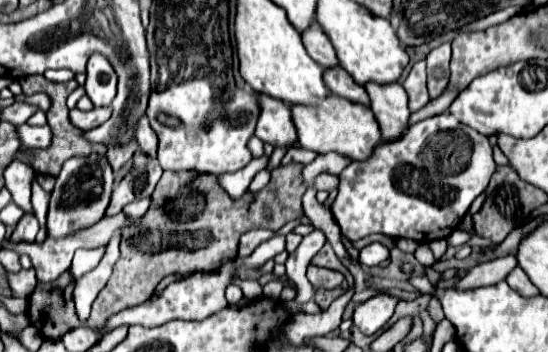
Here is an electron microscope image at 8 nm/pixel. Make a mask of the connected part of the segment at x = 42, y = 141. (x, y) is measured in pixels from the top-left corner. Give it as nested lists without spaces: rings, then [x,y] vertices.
[[[16,125],[16,133],[18,133],[18,139],[22,145],[26,147],[48,147],[50,141],[52,141],[52,133],[50,133],[50,127],[44,125],[44,127],[30,127],[30,125]]]

